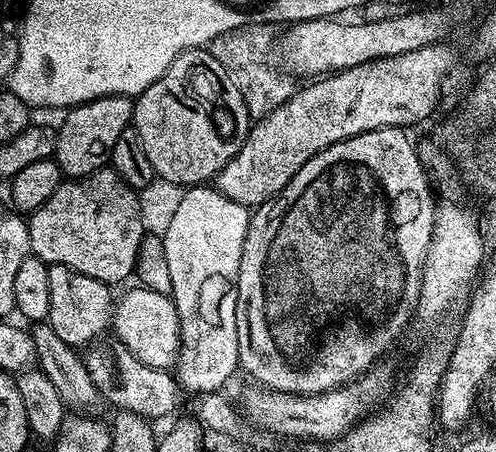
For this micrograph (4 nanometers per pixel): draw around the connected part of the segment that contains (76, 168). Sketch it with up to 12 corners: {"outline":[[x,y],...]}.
{"outline":[[129,97],[75,105],[53,160],[67,178],[110,165],[134,120]]}

